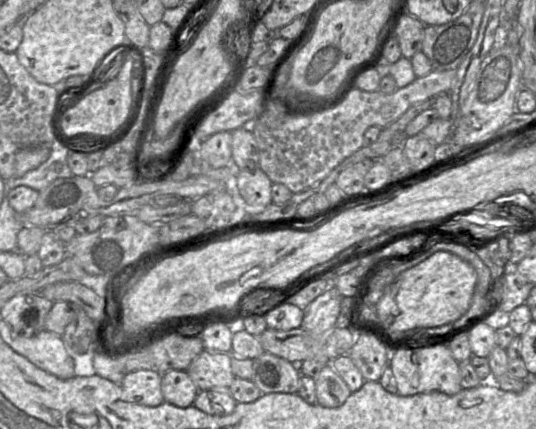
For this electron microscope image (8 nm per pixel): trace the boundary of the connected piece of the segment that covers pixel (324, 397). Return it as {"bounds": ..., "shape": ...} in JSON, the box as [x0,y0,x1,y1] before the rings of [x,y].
{"bounds":[315,365,352,408],"shape":[[[330,365],[320,371],[315,387],[317,404],[326,408],[340,407],[352,393],[345,381]]]}

